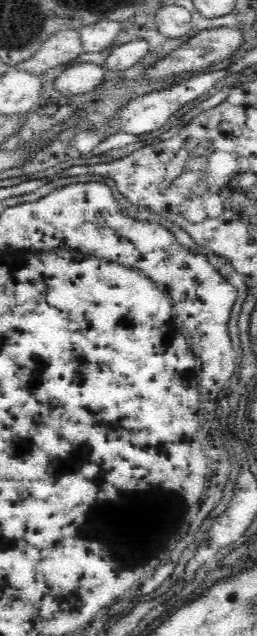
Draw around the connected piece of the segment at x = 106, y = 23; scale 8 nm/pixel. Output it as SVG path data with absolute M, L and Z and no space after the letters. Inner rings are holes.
M105 19L90 25L83 25L79 29L81 52L99 52L109 49L119 30L123 30L123 24L124 22Z

